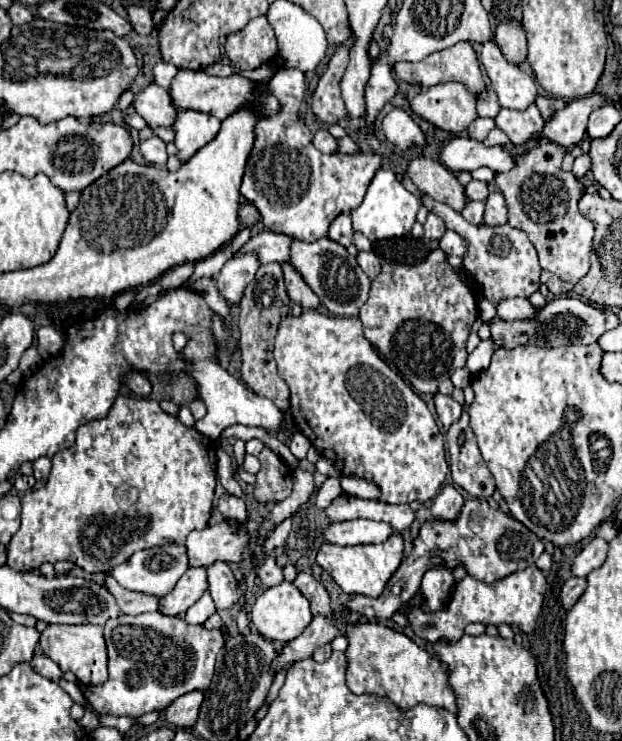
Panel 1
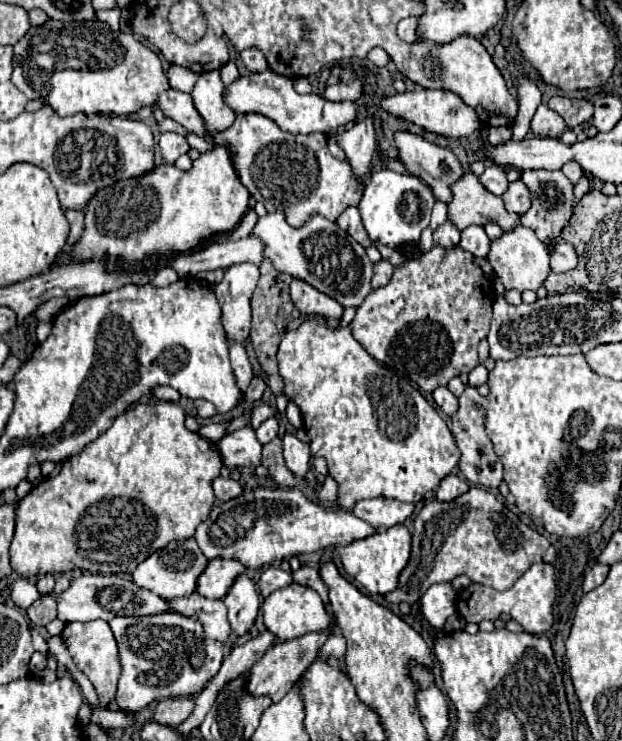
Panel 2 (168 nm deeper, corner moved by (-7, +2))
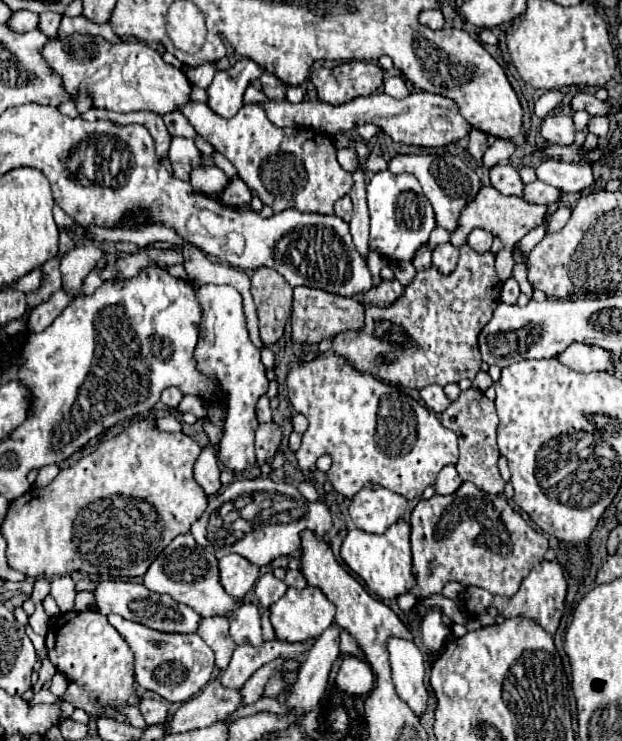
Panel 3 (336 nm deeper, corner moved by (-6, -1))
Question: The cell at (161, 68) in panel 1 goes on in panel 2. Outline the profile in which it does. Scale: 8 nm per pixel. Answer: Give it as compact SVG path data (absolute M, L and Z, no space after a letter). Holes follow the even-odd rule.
M171 66L169 72L169 82L175 90L181 90L181 92L191 92L195 82L197 82L197 74L191 72L189 68L183 68L183 66Z

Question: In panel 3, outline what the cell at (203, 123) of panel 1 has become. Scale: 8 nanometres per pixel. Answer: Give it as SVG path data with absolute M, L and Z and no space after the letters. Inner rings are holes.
M240 59L228 71L216 71L214 81L206 89L208 107L220 117L234 117L242 103L244 91L250 81L262 75L262 67L250 59Z

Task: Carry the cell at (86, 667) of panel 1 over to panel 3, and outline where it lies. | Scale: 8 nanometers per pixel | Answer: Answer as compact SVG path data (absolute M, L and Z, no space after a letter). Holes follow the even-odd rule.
M68 611L52 617L50 631L46 635L46 647L54 667L70 681L64 701L84 709L92 719L98 717L106 705L118 707L130 697L134 685L134 657L120 633L100 613Z

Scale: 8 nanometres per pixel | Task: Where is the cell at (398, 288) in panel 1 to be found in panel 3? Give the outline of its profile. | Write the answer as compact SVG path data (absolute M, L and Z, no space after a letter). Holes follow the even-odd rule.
M462 245L462 247L460 247L458 267L456 267L450 275L440 273L434 265L430 265L430 267L418 271L416 277L414 277L408 285L404 285L402 297L398 297L392 305L388 305L388 307L366 307L366 311L364 311L364 327L362 327L362 329L338 333L338 335L334 337L332 351L338 353L338 355L344 355L356 369L368 371L368 373L372 373L374 377L378 377L378 379L382 379L382 381L396 383L396 385L402 385L402 387L410 387L410 389L416 389L416 391L420 391L420 389L424 389L424 387L428 387L428 385L432 385L432 383L444 387L444 385L454 383L454 381L458 383L460 379L474 379L474 375L480 371L480 363L482 363L482 359L480 359L480 349L478 349L478 335L480 335L480 331L486 327L486 323L490 321L490 317L492 317L492 313L494 313L494 307L496 307L496 303L500 301L500 289L502 289L502 283L498 281L496 271L494 271L494 253L484 253L484 255L480 255L480 253L474 253L468 245Z

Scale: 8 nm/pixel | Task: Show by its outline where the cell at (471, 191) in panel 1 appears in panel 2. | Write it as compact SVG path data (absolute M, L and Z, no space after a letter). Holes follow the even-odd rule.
M495 164L487 166L485 172L479 176L479 180L481 180L481 184L483 184L489 192L493 192L495 196L503 196L505 190L507 190L507 186L509 186L509 180L507 180L505 170L503 170L501 166L495 166Z

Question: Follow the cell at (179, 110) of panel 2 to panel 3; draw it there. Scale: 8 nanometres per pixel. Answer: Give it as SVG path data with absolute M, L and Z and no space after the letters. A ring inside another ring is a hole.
M190 101L178 109L194 127L194 131L204 137L218 153L222 153L238 171L238 177L250 187L254 197L260 197L260 201L274 209L274 213L280 213L284 209L298 209L308 213L322 213L322 215L334 215L334 203L344 197L352 187L352 177L348 171L344 171L336 161L336 145L330 137L322 133L314 133L312 143L312 131L310 129L278 129L268 121L264 111L258 105L244 105L234 117L224 119L216 113L210 113L210 107L206 103Z

